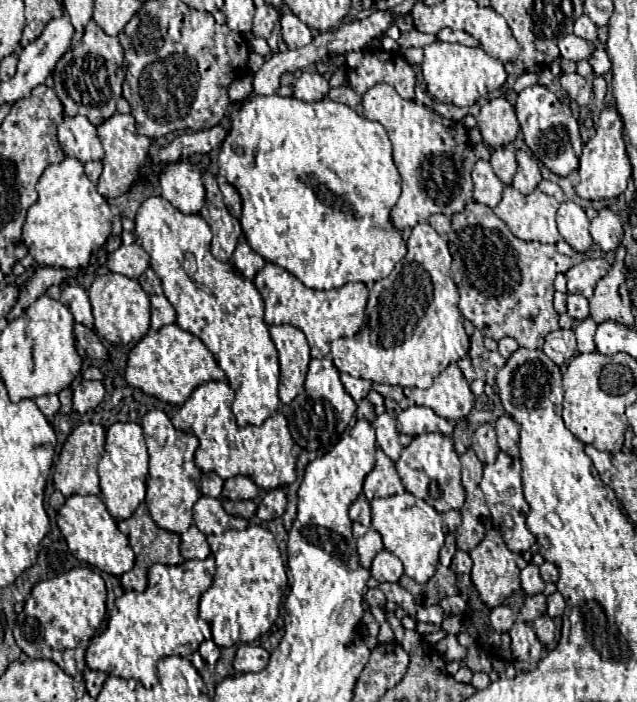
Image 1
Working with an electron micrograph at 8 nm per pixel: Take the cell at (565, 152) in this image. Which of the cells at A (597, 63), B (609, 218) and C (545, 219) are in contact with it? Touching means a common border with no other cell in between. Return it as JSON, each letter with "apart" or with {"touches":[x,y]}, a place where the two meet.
{"A":"apart","B":"apart","C":"apart"}

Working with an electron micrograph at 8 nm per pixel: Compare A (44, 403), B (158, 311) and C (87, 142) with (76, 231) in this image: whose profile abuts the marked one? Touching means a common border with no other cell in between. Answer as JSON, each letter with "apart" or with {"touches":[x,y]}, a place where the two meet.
{"A":"apart","B":"apart","C":{"touches":[75,158]}}

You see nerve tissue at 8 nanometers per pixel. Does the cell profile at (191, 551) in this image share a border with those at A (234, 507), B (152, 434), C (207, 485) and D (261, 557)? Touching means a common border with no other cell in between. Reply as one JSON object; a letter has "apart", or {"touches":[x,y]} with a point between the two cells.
{"A":"apart","B":{"touches":[187,528]},"C":"apart","D":{"touches":[208,544]}}

